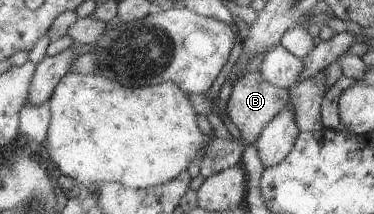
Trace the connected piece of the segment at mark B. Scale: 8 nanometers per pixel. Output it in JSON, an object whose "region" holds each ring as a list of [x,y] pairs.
{"region":[[[259,71],[245,74],[241,80],[232,84],[231,96],[227,100],[227,114],[241,133],[241,140],[254,144],[275,114],[290,102],[290,90],[269,84]]]}

